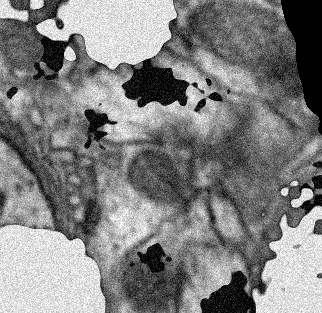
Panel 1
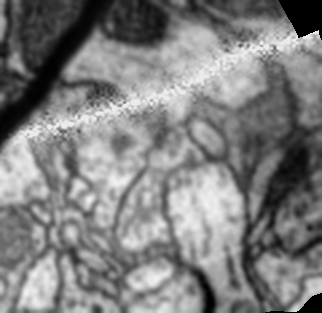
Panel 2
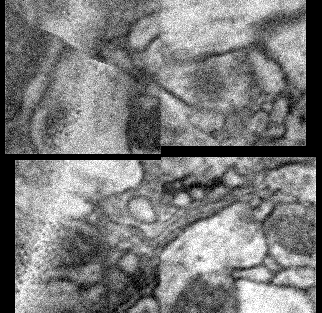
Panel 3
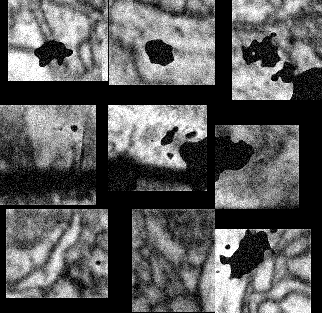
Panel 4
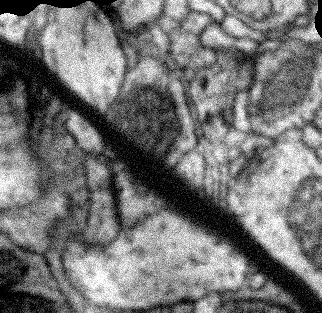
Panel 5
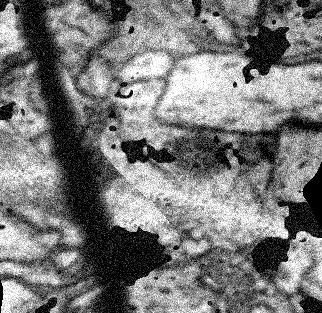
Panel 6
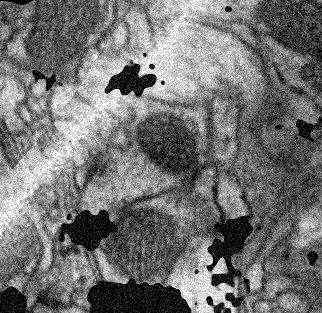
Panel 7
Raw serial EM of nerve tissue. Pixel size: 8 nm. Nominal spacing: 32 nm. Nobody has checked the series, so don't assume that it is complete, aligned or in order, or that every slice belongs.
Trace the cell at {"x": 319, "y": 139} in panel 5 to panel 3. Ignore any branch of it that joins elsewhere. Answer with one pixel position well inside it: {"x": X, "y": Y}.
{"x": 259, "y": 273}

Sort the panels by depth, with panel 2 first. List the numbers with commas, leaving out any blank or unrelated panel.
2, 3, 6, 1, 4, 7, 5

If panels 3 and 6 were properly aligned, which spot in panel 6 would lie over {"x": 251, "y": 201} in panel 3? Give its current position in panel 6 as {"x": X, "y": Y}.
{"x": 195, "y": 231}

